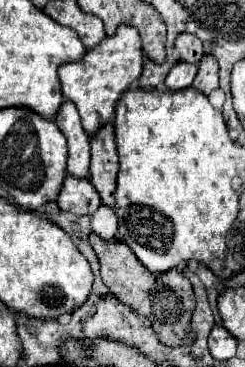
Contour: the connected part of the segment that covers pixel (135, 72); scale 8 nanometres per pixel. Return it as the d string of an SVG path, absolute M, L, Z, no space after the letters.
M119 25L115 35L107 35L95 49L85 51L85 57L73 63L65 63L59 67L59 81L63 87L63 97L73 101L79 109L83 129L91 135L95 129L113 119L113 109L117 99L125 89L129 89L141 75L143 67L143 51L141 39L135 27Z

